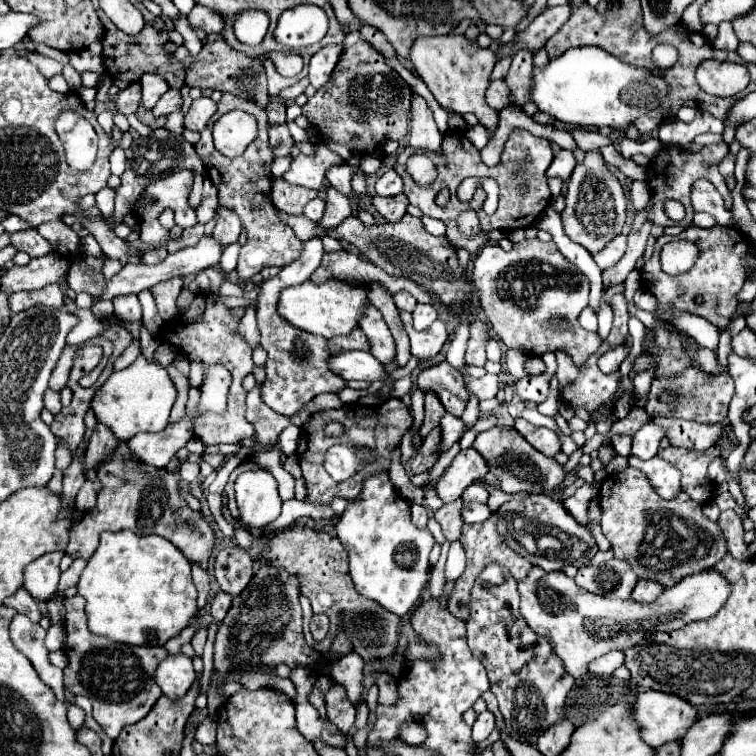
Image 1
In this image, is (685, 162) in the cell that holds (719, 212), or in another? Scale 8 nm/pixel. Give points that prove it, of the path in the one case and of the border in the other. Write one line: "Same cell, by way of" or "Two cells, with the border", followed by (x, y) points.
Two cells, with the border (694, 212), (690, 200), (690, 192), (693, 183), (702, 178), (708, 179), (719, 190), (719, 193), (723, 196), (725, 207), (731, 208)

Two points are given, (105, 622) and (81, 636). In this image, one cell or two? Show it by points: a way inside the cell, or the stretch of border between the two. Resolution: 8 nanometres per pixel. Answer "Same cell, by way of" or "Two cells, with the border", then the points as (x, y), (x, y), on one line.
Two cells, with the border (78, 594), (86, 601), (87, 627), (91, 633), (127, 645), (159, 646)

